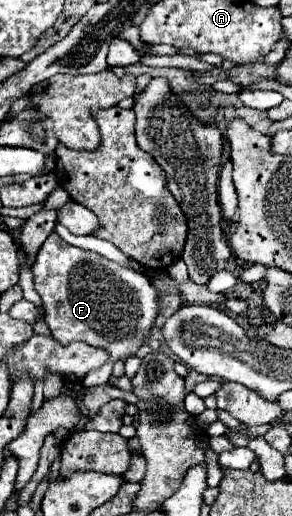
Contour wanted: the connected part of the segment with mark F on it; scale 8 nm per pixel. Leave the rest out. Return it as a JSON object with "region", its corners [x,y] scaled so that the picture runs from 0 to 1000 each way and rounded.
{"region":[[[192,450],[130,484],[110,527],[116,558],[151,585],[151,620],[178,651],[205,667],[281,661],[377,686],[370,702],[342,717],[308,721],[281,744],[363,744],[390,702],[459,690],[514,651],[541,612],[541,558],[486,527],[390,512],[329,488],[240,477]]]}

